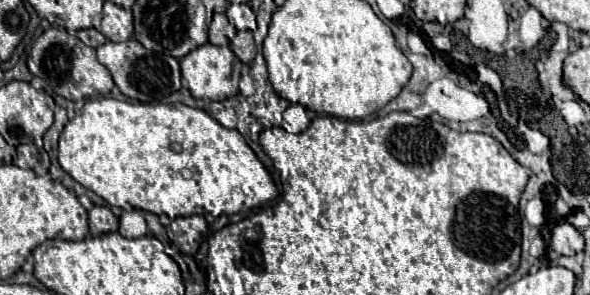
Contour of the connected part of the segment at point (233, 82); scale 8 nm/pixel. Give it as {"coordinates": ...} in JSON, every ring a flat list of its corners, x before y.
{"coordinates":[[203,44,197,50,191,50,187,56,181,58,181,74,185,86,195,98,209,98,209,100,225,100,229,96,239,94,239,78,241,78,241,62,227,46,213,46]]}

